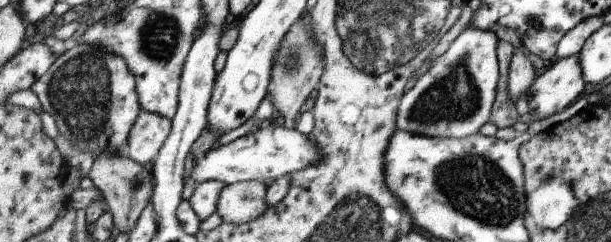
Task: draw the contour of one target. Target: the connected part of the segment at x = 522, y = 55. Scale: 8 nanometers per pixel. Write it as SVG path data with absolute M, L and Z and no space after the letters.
M524 47L514 49L513 60L510 63L510 94L515 102L528 92L535 82L535 70L531 62L532 54Z

